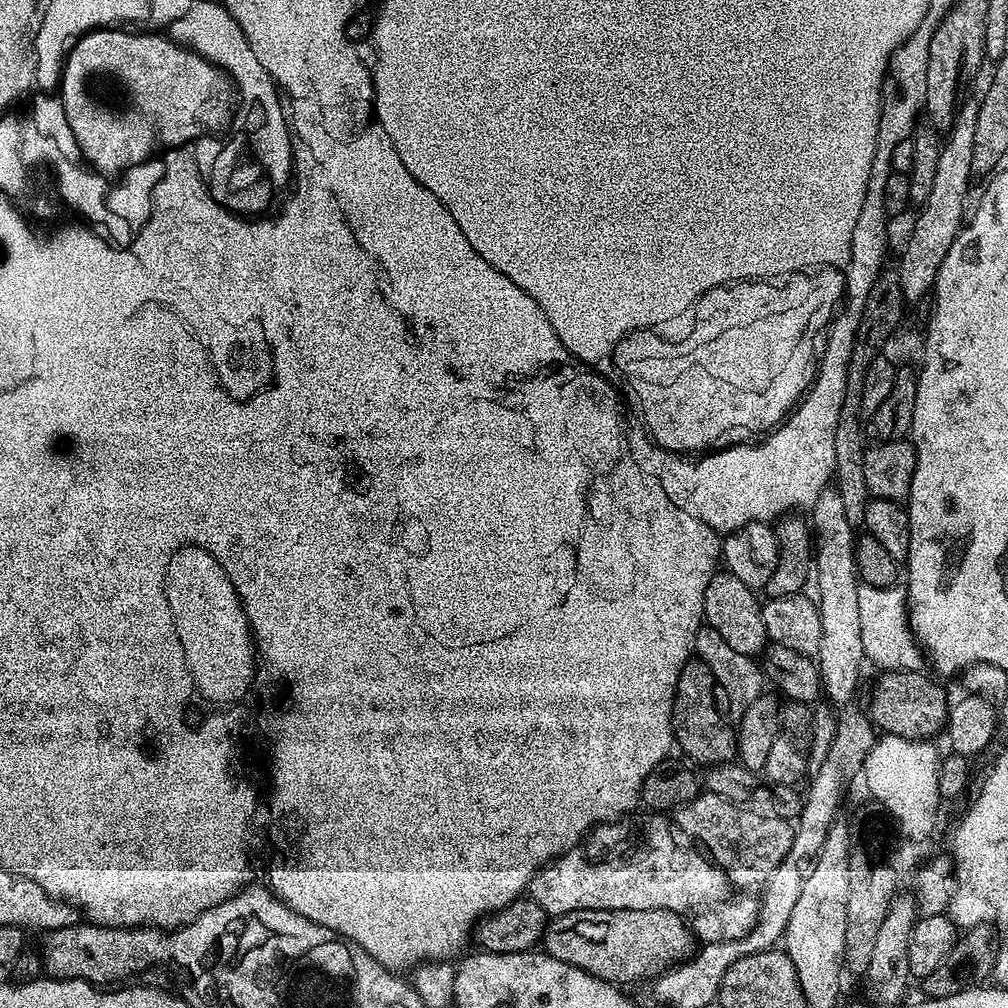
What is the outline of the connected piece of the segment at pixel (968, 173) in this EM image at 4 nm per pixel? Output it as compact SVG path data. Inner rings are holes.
M961 103L955 124L947 129L943 137L938 158L938 171L934 174L934 190L930 190L930 198L926 198L926 202L919 209L920 217L917 218L916 225L908 236L908 245L900 256L898 275L905 301L920 300L927 292L929 295L933 291L936 275L942 266L942 258L946 258L950 246L965 223L964 195L968 192L968 183L973 183L974 180L972 151L974 150L976 110L975 103Z

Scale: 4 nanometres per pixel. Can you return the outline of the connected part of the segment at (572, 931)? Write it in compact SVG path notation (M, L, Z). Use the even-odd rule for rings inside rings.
M578 910L557 916L544 930L542 948L558 962L586 970L609 984L647 981L661 970L691 957L694 935L685 917L670 910Z

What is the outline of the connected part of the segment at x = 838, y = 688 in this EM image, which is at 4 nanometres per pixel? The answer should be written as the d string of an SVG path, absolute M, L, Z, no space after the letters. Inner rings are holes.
M835 486L824 488L813 502L810 509L810 528L814 533L815 595L818 597L822 618L822 646L818 657L822 692L833 704L848 706L860 684L860 667L866 664L866 657L858 614L857 537L852 536L854 527L846 520L845 503Z

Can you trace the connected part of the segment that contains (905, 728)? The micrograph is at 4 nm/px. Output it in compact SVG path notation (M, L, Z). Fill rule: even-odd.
M881 671L880 677L876 680L876 685L872 688L872 693L868 696L868 708L866 707L866 715L873 725L883 735L897 736L898 738L906 738L907 740L927 740L933 739L932 735L936 731L938 733L945 727L950 707L950 699L931 680L928 676L923 676L923 671Z

